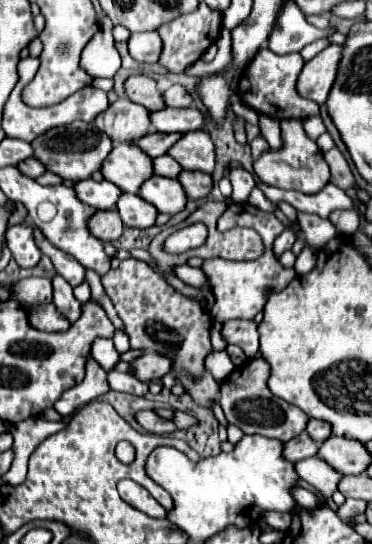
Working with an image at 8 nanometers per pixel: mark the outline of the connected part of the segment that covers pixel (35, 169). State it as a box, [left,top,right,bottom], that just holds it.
[18,157,46,179]

